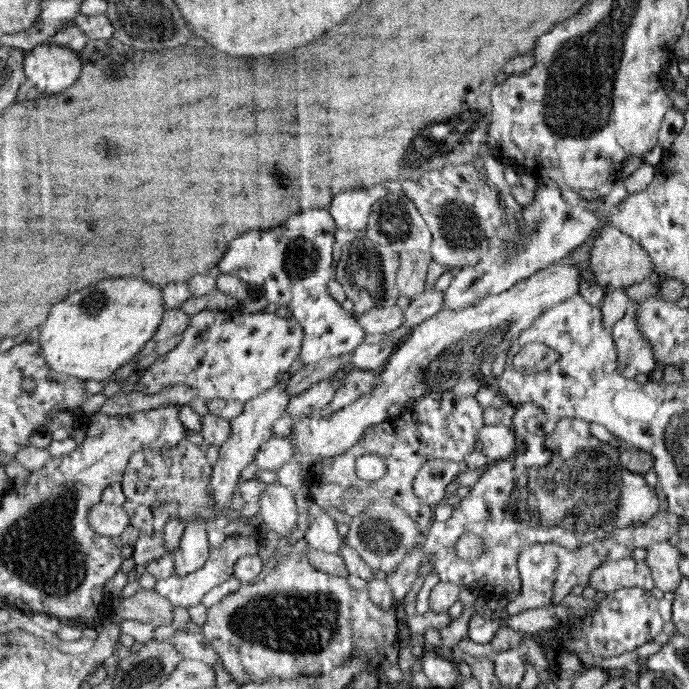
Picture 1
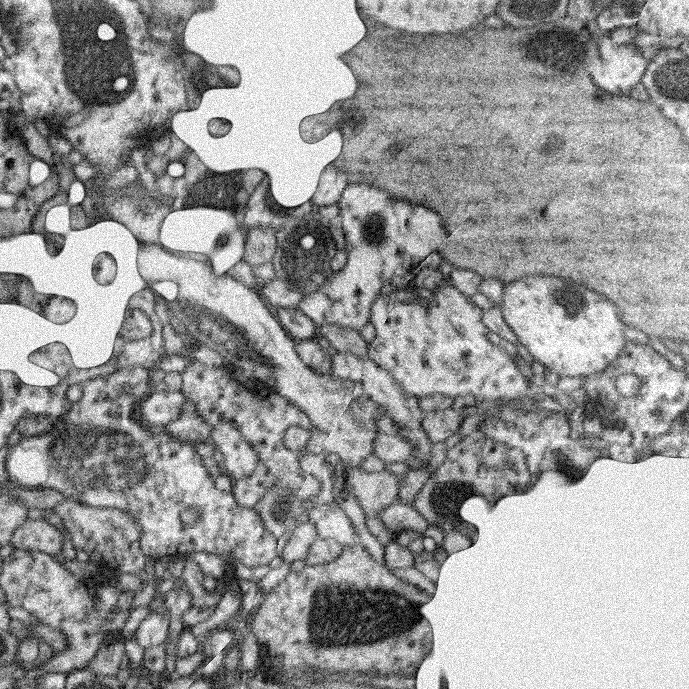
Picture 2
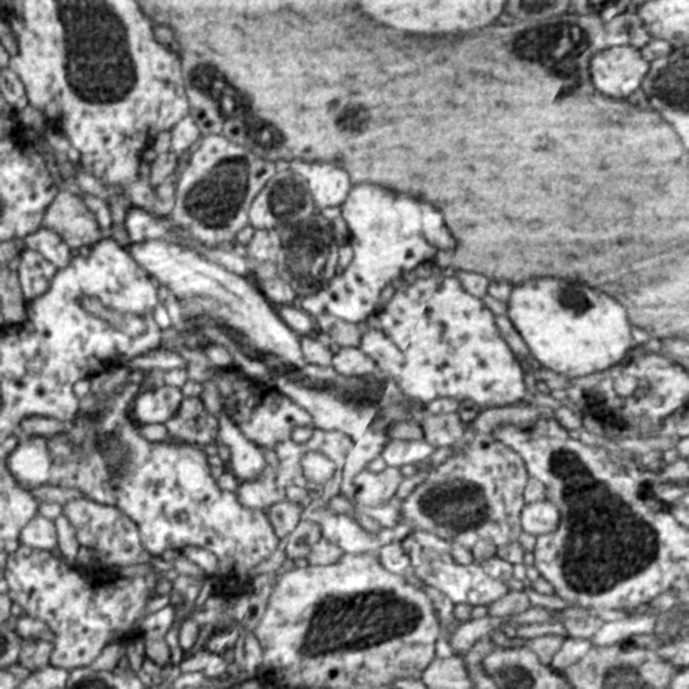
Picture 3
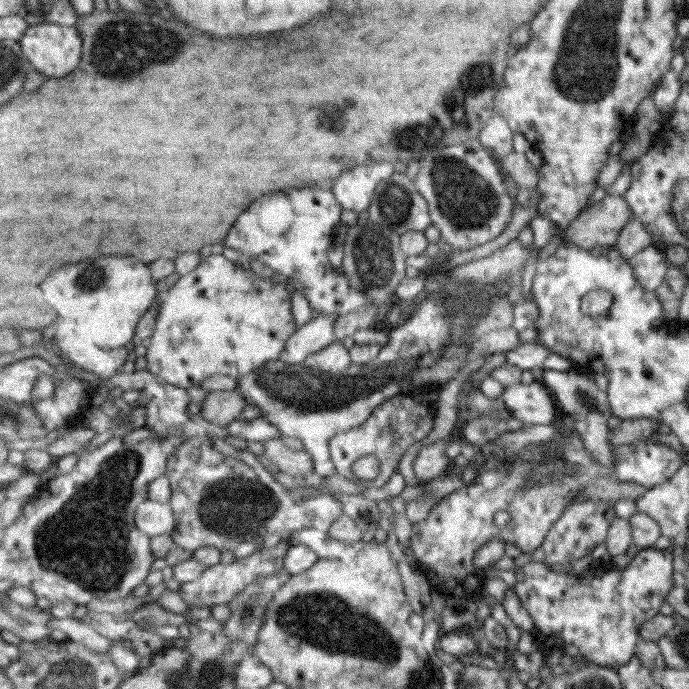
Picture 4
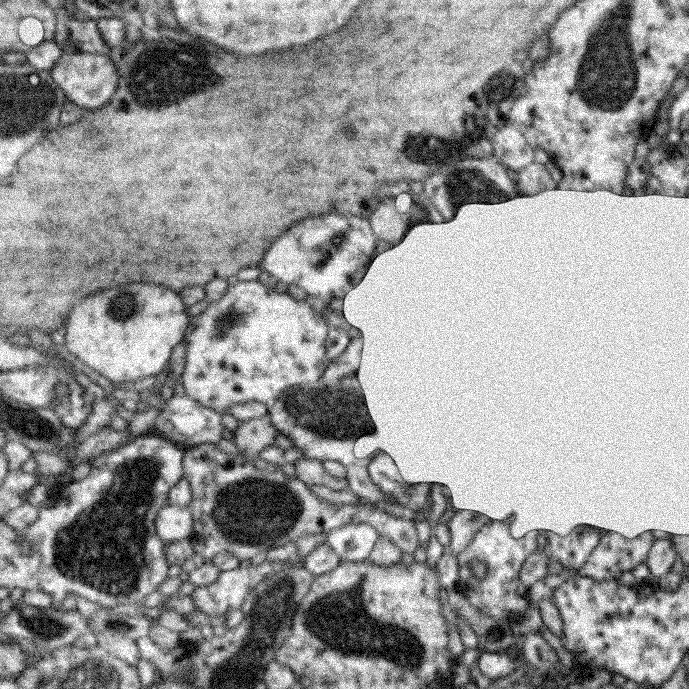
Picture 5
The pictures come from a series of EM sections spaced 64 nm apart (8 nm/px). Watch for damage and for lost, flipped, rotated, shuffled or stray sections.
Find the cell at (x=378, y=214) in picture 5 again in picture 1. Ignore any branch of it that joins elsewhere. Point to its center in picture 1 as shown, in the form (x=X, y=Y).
(x=352, y=210)

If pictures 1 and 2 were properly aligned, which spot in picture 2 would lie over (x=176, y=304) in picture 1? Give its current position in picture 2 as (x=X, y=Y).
(x=482, y=298)

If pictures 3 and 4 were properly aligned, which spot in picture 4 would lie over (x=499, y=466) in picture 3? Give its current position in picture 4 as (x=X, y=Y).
(x=193, y=466)

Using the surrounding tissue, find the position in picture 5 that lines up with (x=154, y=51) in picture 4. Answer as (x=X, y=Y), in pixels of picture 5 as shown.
(x=189, y=78)

